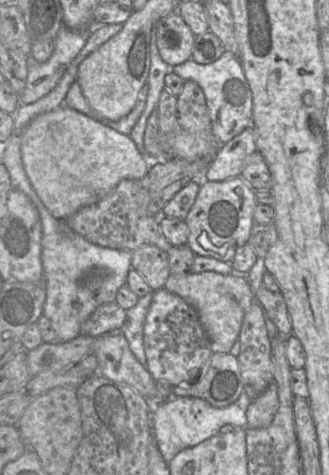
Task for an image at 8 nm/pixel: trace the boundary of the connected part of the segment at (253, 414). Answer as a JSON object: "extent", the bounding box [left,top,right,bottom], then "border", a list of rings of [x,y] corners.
{"extent":[246,381,278,428],"border":[[[274,381],[246,409],[247,426],[263,428],[268,426],[278,409],[278,388]]]}

